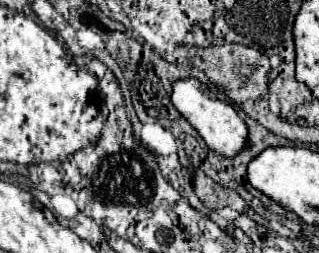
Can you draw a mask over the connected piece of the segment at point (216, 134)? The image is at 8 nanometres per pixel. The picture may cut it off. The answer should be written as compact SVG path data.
M180 78L176 82L172 82L172 104L174 108L198 130L198 134L204 138L204 142L208 144L210 150L220 152L224 156L236 156L240 150L246 148L246 138L248 138L248 128L244 124L244 120L238 116L238 112L218 100L208 86L204 86L198 78Z

